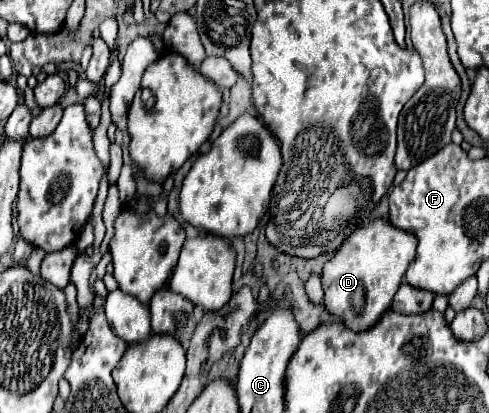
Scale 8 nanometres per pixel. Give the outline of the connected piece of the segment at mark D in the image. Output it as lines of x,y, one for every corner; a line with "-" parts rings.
375,218
367,224
359,224
341,244
331,260
323,268
323,304
327,310
351,330
367,330
375,320
391,306
395,292
401,286
407,264
415,256
415,236
393,228
387,218

